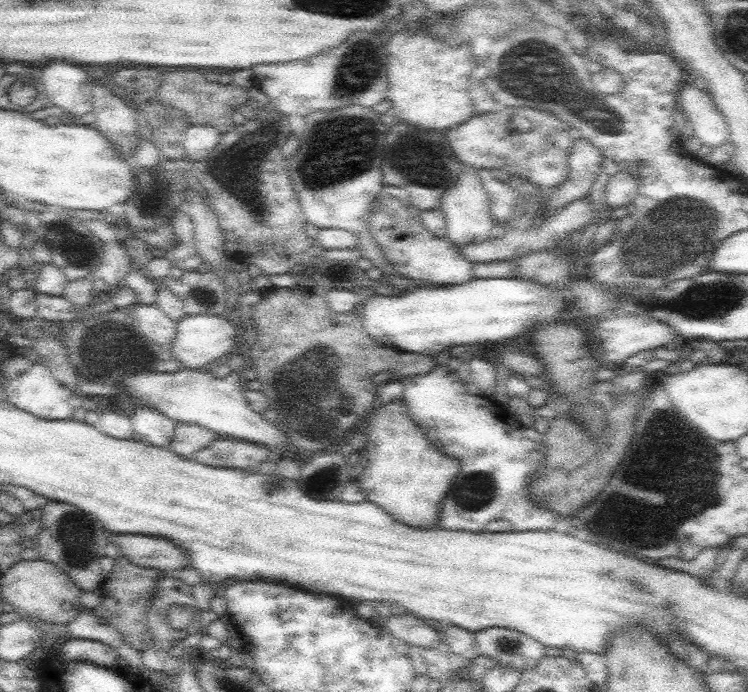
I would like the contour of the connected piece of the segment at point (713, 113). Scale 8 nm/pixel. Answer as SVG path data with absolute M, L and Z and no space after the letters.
M684 82L678 105L681 108L680 118L690 122L699 143L715 150L729 141L726 119L707 90L698 89L692 82Z

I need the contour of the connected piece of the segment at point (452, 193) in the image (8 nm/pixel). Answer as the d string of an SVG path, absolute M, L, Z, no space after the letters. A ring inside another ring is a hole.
M466 168L466 172L444 193L439 206L445 214L447 236L456 247L464 248L470 244L482 244L489 239L489 232L495 225L491 211L491 200L475 169Z

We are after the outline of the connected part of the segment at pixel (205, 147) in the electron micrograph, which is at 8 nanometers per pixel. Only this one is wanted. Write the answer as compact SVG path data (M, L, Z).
M190 125L186 129L184 148L188 158L186 160L204 160L220 142L223 134L210 125Z

